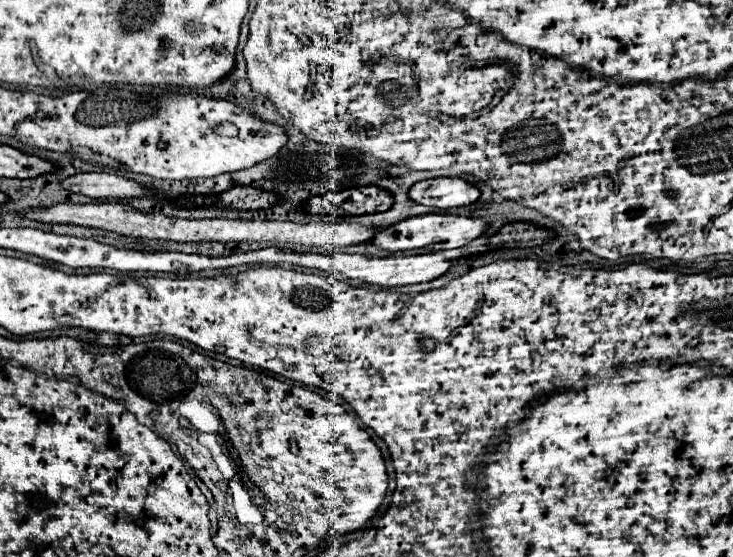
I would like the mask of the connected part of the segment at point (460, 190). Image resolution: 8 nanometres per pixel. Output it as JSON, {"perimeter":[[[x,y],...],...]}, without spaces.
{"perimeter":[[[423,179],[409,189],[411,201],[437,209],[453,209],[471,205],[479,199],[479,189],[465,179]]]}

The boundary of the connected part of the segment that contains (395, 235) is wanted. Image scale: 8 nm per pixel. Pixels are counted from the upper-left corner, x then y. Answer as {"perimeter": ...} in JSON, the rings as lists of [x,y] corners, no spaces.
{"perimeter":[[[427,213],[427,215],[419,215],[419,217],[411,217],[405,221],[399,221],[397,225],[385,227],[381,231],[375,233],[373,237],[373,245],[385,251],[415,251],[415,249],[435,249],[435,251],[443,251],[443,249],[455,249],[455,247],[463,247],[469,241],[473,241],[475,237],[483,235],[487,229],[487,223],[481,219],[469,219],[469,217],[459,217],[459,215],[439,215],[439,213]]]}

